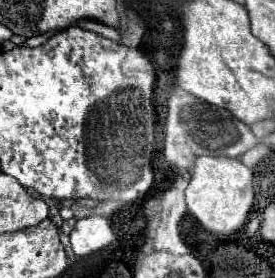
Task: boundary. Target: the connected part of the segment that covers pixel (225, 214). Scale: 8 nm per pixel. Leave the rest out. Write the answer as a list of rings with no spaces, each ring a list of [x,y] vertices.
[[[203,156],[195,160],[193,176],[185,190],[185,200],[189,212],[207,232],[219,236],[229,236],[237,232],[247,222],[249,210],[253,206],[253,196],[253,172],[237,158]]]

